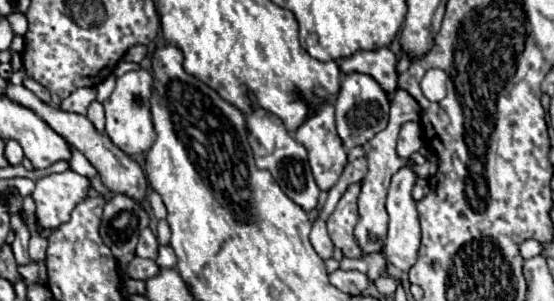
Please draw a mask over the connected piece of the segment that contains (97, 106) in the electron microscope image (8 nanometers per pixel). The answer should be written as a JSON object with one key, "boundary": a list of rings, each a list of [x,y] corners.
{"boundary":[[[92,101],[92,105],[88,107],[88,119],[90,119],[96,127],[102,129],[102,125],[104,125],[104,109],[102,109],[102,103]]]}

